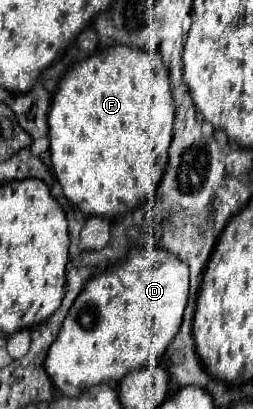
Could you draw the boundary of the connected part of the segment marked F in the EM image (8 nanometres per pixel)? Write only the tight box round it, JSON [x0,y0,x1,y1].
[47,47,173,217]

